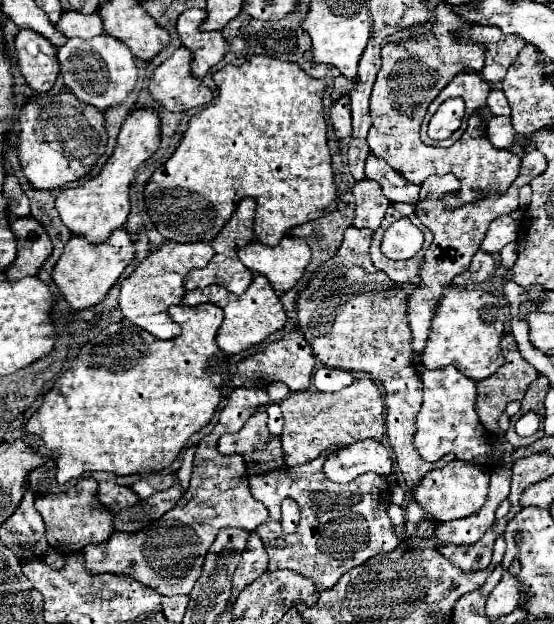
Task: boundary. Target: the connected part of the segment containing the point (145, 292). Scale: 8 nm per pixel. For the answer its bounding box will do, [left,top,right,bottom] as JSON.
[119,243,213,339]

